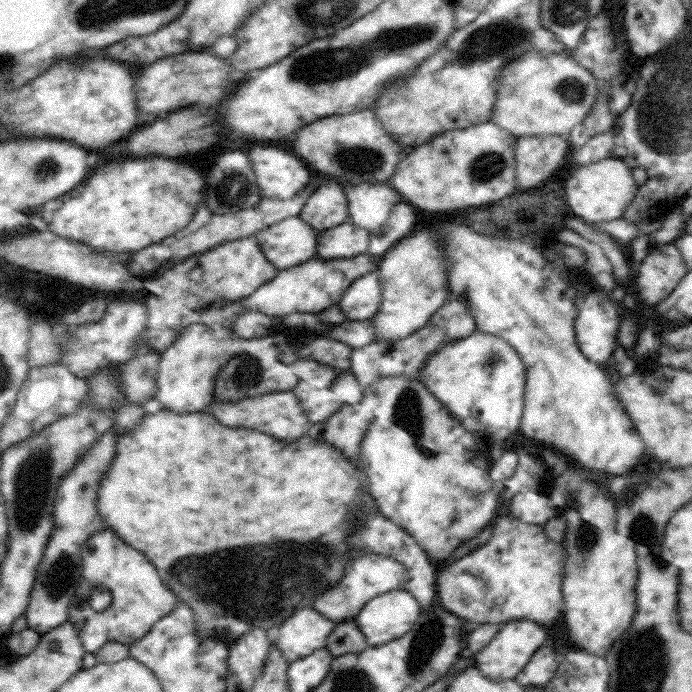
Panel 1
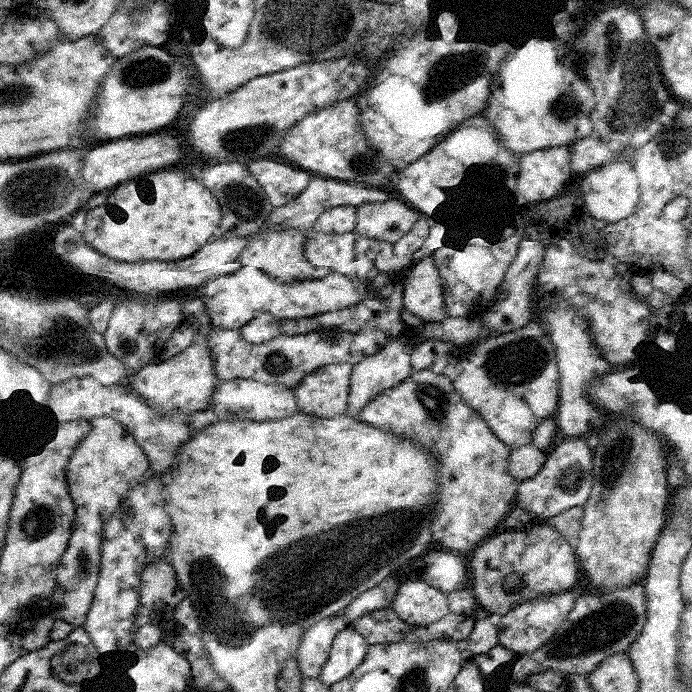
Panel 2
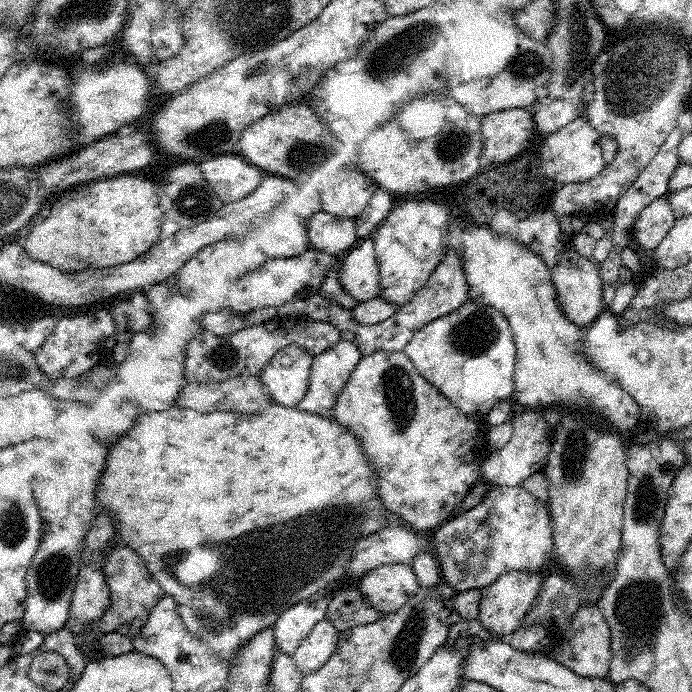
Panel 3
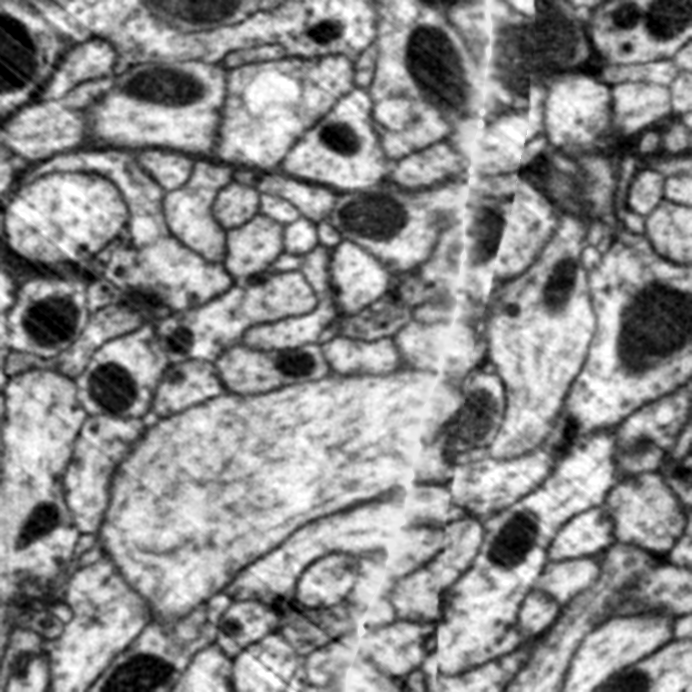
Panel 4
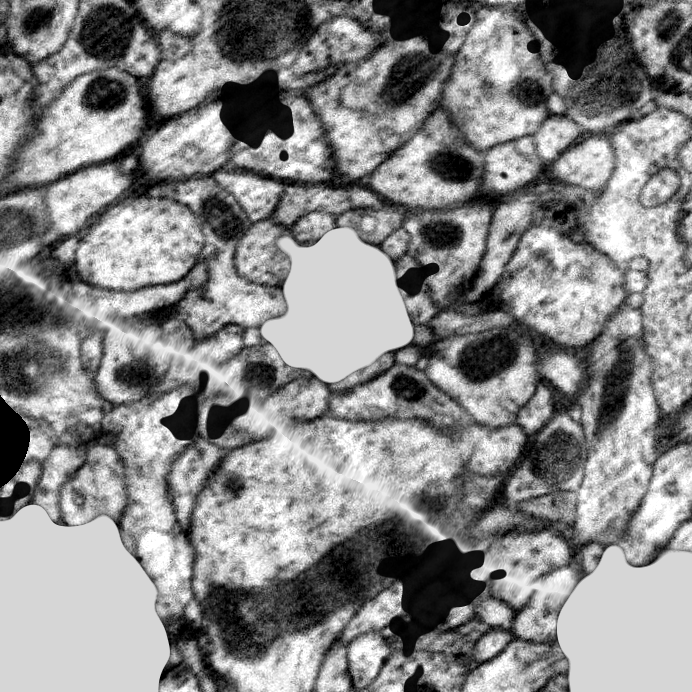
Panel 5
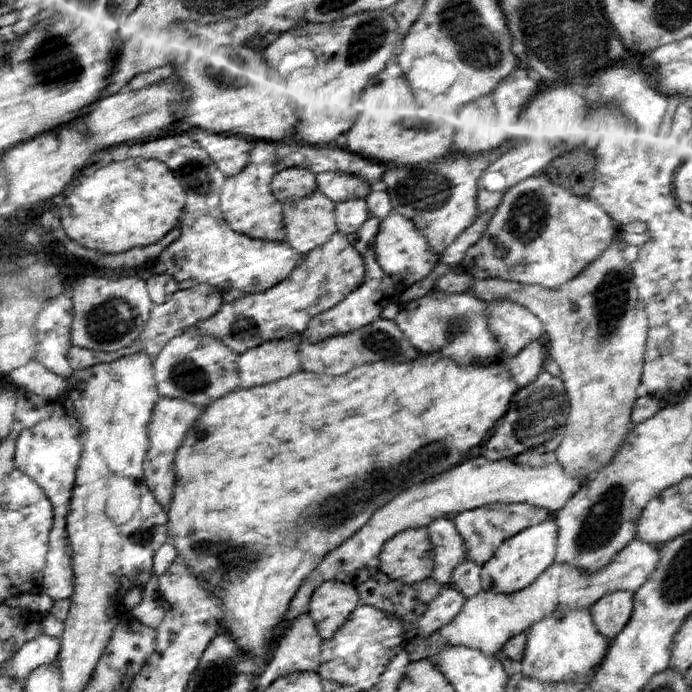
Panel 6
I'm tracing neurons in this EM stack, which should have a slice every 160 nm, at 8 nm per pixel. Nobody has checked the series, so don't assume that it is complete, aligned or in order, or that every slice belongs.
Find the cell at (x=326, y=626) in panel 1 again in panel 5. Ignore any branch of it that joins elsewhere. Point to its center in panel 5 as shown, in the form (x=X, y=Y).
(x=335, y=685)

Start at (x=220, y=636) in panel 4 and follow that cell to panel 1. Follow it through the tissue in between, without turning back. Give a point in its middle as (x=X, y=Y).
(x=305, y=676)

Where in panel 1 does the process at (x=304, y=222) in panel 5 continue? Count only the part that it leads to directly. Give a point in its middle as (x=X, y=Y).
(x=327, y=209)

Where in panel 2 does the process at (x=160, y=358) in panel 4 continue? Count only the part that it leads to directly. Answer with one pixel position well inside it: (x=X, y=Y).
(x=242, y=399)

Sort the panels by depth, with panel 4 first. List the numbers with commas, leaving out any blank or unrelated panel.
4, 6, 5, 2, 3, 1

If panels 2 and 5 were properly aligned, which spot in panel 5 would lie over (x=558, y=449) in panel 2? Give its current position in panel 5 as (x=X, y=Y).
(x=548, y=435)

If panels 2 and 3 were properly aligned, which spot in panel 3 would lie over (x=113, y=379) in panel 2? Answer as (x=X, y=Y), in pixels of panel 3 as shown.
(x=53, y=397)

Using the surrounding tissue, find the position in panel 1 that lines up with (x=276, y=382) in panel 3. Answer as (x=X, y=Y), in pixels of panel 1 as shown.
(x=297, y=401)

